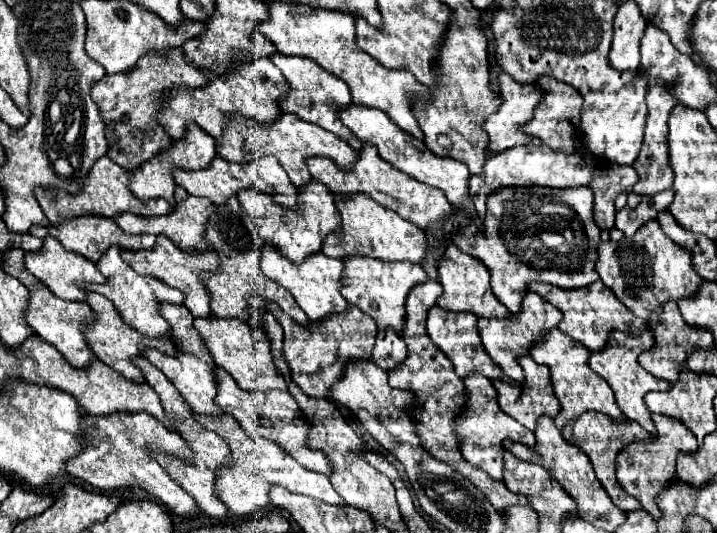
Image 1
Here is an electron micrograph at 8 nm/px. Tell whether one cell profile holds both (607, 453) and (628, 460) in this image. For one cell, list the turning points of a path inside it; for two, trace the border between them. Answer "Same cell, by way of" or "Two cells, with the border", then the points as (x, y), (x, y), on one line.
Two cells, with the border (642, 510), (641, 501), (629, 495), (621, 487), (617, 479), (617, 457), (627, 445), (631, 446), (636, 443), (649, 442), (652, 436)

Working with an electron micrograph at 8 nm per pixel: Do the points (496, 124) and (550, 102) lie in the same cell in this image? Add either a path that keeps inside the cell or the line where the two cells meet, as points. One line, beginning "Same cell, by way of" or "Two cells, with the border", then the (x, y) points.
Two cells, with the border (534, 83), (540, 89), (542, 95), (541, 102), (538, 102), (533, 111), (533, 116), (528, 118), (528, 121), (521, 129), (527, 135), (537, 138)

